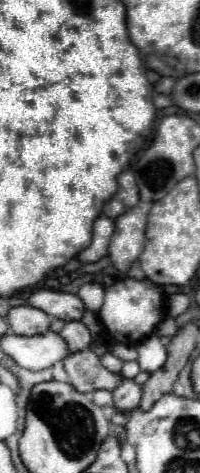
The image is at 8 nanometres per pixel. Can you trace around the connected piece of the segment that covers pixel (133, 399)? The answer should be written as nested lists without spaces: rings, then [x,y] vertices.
[[[123,379],[119,387],[113,391],[113,409],[117,413],[137,409],[139,401],[141,401],[141,387],[133,379]]]

